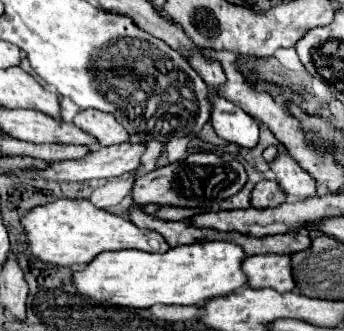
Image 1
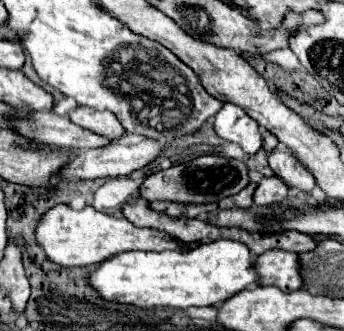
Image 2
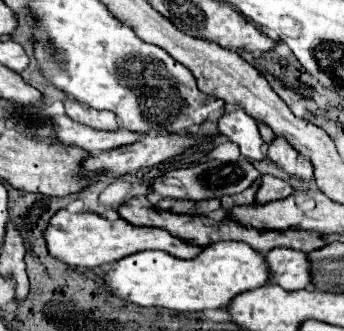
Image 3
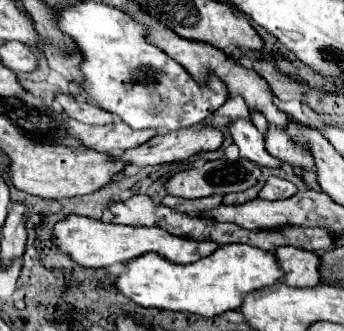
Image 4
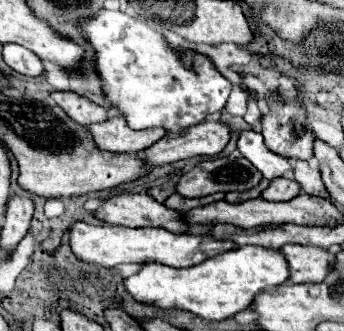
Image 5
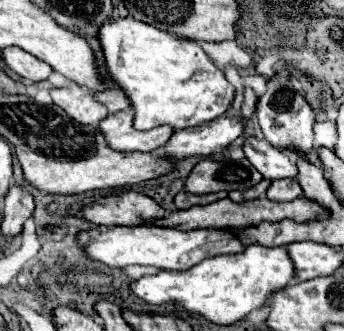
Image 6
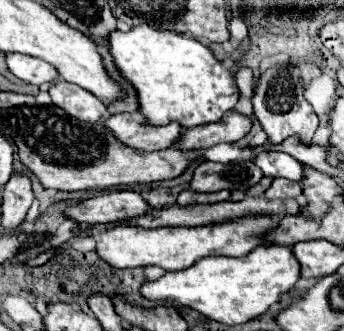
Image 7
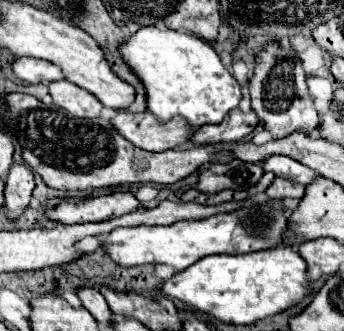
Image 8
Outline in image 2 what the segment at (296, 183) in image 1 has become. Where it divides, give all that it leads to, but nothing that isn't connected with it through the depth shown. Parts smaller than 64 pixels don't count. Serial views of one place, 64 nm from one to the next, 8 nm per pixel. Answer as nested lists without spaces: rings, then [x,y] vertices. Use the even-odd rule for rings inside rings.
[[[274,150],[268,154],[268,164],[272,172],[288,186],[300,192],[312,192],[316,186],[314,176],[294,158],[290,150]]]

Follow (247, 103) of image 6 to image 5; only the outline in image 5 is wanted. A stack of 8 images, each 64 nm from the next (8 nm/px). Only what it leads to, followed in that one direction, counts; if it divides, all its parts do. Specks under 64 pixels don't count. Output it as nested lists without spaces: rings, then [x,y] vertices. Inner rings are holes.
[[[248,100],[248,112],[246,112],[244,120],[246,120],[248,124],[252,124],[252,126],[258,126],[258,124],[260,124],[260,118],[262,118],[262,112],[260,112],[258,104],[256,104],[254,100]]]

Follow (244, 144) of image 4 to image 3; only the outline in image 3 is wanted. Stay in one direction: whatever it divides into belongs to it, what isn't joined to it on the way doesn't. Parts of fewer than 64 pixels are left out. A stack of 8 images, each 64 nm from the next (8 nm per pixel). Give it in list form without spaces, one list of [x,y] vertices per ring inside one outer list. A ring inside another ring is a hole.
[[[226,110],[218,120],[218,132],[228,140],[240,146],[242,156],[252,160],[262,160],[262,138],[258,132],[258,124],[244,110]]]

